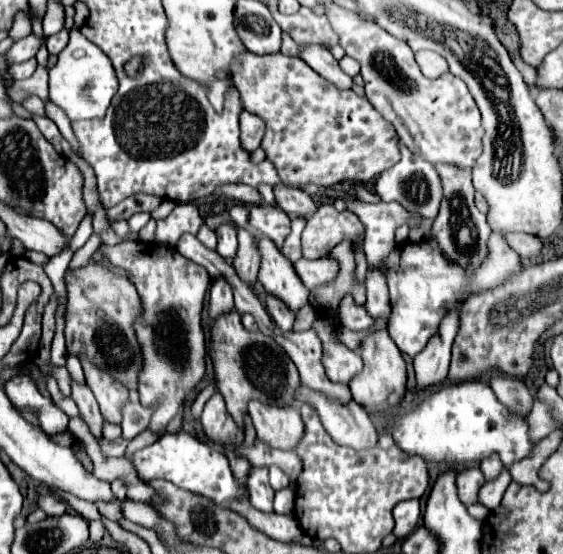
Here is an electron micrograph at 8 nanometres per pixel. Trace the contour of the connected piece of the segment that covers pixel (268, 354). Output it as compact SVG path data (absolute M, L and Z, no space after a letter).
M230 310L230 312L224 312L224 314L220 314L218 318L210 318L210 334L212 334L212 350L210 350L210 358L212 358L212 362L214 362L214 378L216 378L216 388L218 388L218 392L224 396L224 400L226 400L226 408L228 408L228 412L230 412L230 416L234 418L234 422L236 424L240 424L242 428L244 428L244 424L242 424L242 414L246 412L246 406L248 406L248 402L252 400L252 398L256 398L256 400L260 400L260 402L264 402L264 404L278 404L278 406L294 406L294 392L296 392L296 388L298 388L298 384L300 384L300 376L298 376L298 370L296 370L296 366L294 366L294 362L284 354L284 350L282 348L278 348L278 344L270 338L270 336L266 336L266 334L262 334L262 332L248 332L244 326L242 326L242 322L240 322L240 314L236 312L236 310Z

